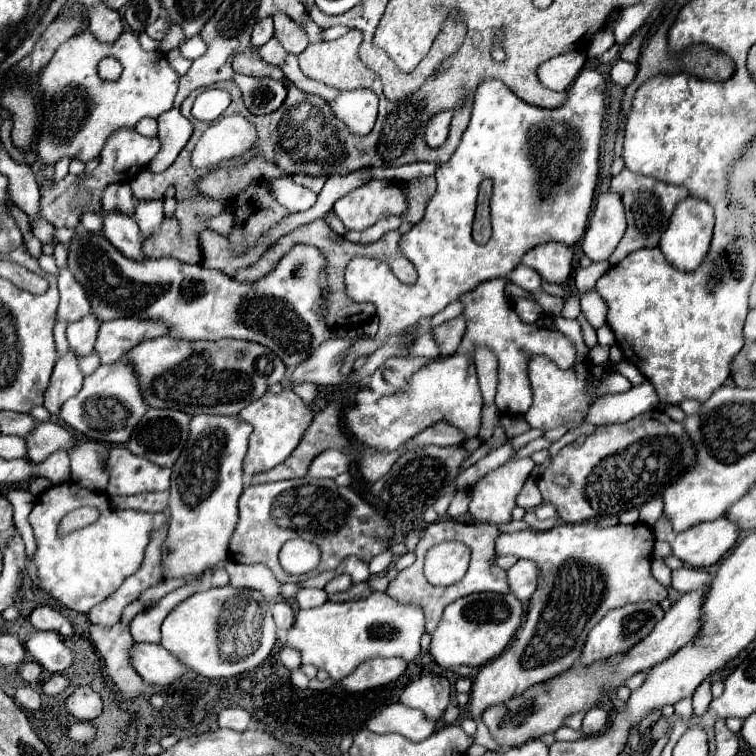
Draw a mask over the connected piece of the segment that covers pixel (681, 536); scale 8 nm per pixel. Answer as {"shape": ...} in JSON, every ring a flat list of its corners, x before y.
{"shape":[[662,515,654,527,652,527,652,533,656,537,656,541,666,541,670,543,674,555,678,559,682,559,684,563,688,563,690,567,710,567,714,563,718,563,722,559,722,555,726,551,730,551,738,539,738,533,740,529,726,517,720,517,716,521,706,521,706,523,696,523,694,527,688,527,686,531,674,531,670,527,670,521,666,519,666,515]]}

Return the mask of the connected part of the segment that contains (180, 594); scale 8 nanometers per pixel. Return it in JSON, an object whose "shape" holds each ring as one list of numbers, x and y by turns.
{"shape":[[192,581,182,585,180,589,168,593,160,601,156,601,146,611,138,613,130,623,130,633,136,643,160,643,160,625,170,609,174,609,178,603,182,603,186,597,190,597,198,589,200,581]]}

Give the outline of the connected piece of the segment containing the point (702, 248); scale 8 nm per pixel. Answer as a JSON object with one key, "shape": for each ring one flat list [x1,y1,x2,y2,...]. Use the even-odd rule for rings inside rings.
{"shape":[[688,195,686,199,682,199,682,203,678,203,678,207,674,209,674,215,670,217,670,223,666,227,666,231,662,233,660,239,660,251,664,253,666,261,682,271,690,271,696,269,704,255,708,253,710,247,710,239,712,239,712,229,714,229,714,209,710,203]]}

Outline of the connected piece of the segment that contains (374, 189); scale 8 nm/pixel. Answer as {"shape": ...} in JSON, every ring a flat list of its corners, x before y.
{"shape":[[370,181,334,203,334,213,346,229,354,231,374,225,384,213,402,215,404,211,406,199,402,195,402,185,396,181]]}

